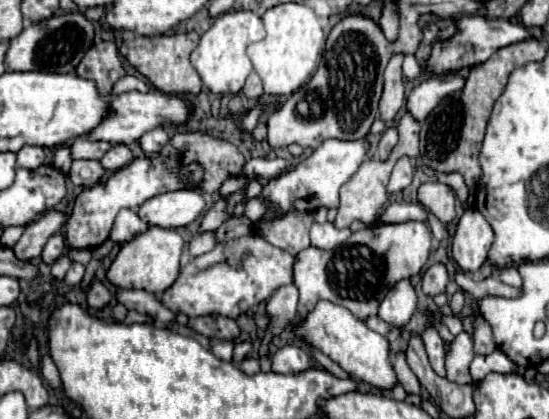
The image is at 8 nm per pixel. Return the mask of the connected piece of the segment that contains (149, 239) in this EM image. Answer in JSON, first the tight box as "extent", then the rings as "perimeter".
{"extent":[106,226,184,294],"perimeter":[[[150,226],[148,232],[124,242],[116,260],[112,262],[106,278],[122,290],[146,290],[152,294],[162,294],[168,290],[180,272],[180,254],[184,240],[176,230],[164,230],[158,226]]]}

